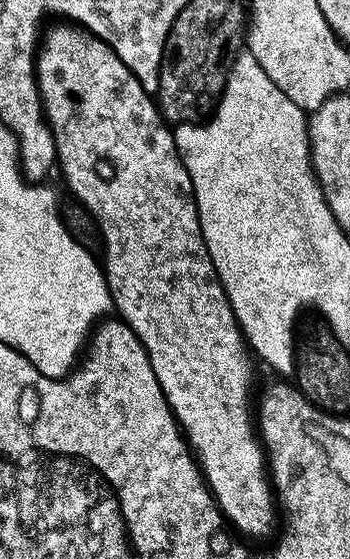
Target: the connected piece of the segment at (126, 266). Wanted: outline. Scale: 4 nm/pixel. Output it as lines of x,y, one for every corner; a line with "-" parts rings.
58,24
55,26
58,26
55,30
47,29
45,31
40,43
38,87
42,93
42,103
46,109
46,121
50,123
56,140
60,174
62,170
67,184
70,185
71,192
94,213
94,218
98,221
99,228
102,229
102,238
106,241
104,273
106,281
110,283
110,296
114,300
114,310
116,314
119,314
117,317
129,326
131,332
142,341
144,348
150,353
150,363
156,372
156,380
160,380
160,388
164,392
171,410
174,411
174,417
177,418
182,433
186,435
186,440
190,443
190,449
194,451
194,457
202,468
202,476
206,479
206,485
209,486
214,499
218,501
218,506
226,517
227,523
243,539
266,538
270,533
272,533
271,535
275,533
274,521
279,521
280,507
276,501
268,469
268,455
260,441
260,435
256,429
256,414
252,409
252,403
255,401
255,359
252,357
246,336
242,333
241,326
238,325
238,318
228,300
224,284
219,280
216,268
212,264
212,256
208,252
208,244
204,240
204,232
200,224
198,201
194,195
192,176
188,176
188,168
184,168
184,160
176,148
174,130
163,118
157,101
142,87
140,80
136,80
134,73
126,67
124,60
120,60
120,56
116,56
116,52
107,42
102,42
95,34
91,34
89,30
84,30
77,24

